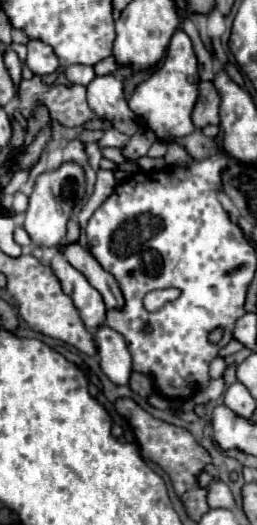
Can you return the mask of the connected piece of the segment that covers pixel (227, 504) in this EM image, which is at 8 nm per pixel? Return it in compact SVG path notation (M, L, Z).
M214 480L208 488L206 488L206 500L210 508L232 508L236 502L232 498L230 488L222 482L222 480Z

